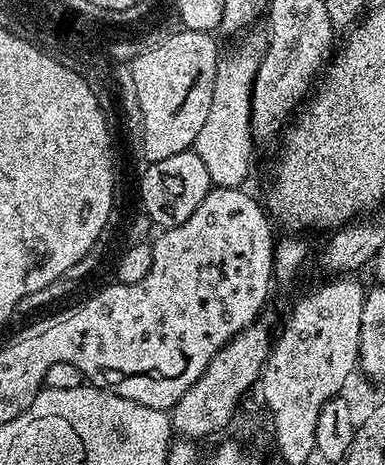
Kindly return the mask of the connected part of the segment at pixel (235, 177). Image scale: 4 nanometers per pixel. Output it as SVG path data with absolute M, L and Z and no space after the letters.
M245 32L234 46L224 47L217 60L215 88L211 92L211 109L207 111L207 120L193 145L193 153L203 160L207 176L211 176L213 186L246 185L249 169L253 166L253 142L255 135L251 128L251 96L259 64L265 55L267 38L264 33Z

